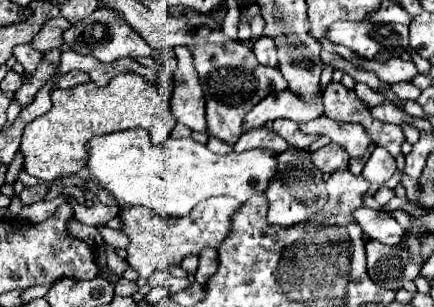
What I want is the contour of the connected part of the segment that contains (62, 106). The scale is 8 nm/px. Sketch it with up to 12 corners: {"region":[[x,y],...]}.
{"region":[[136,73],[50,93],[26,125],[24,169],[84,169],[84,143],[142,127],[153,144],[176,119],[170,95]]}

